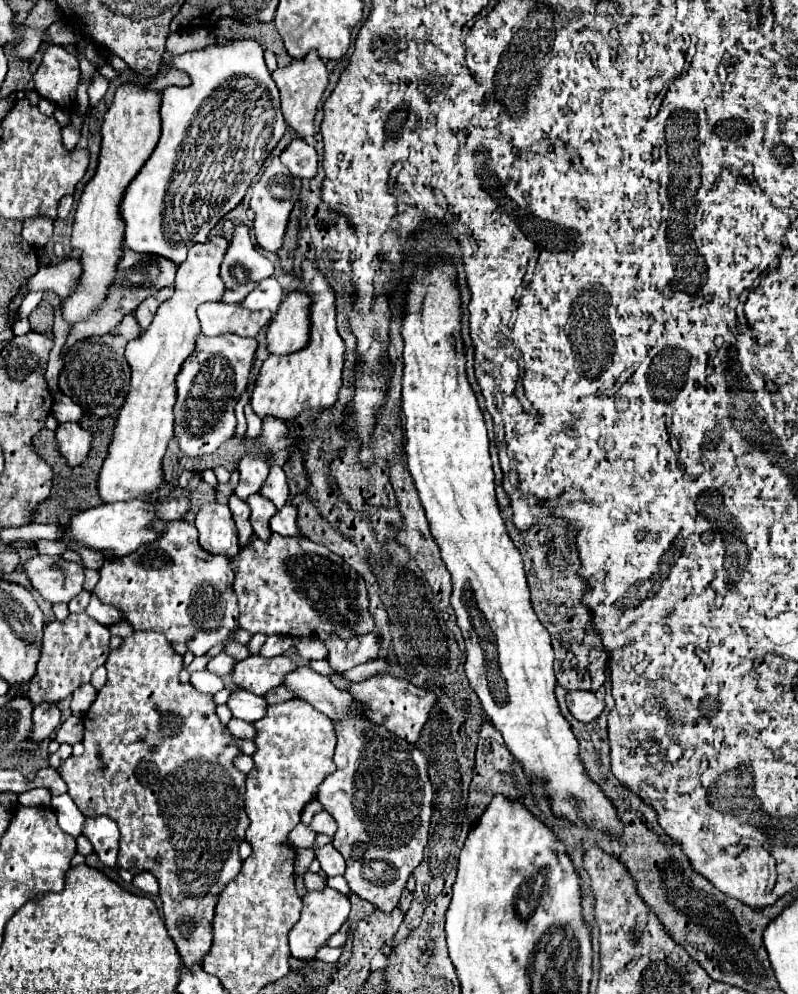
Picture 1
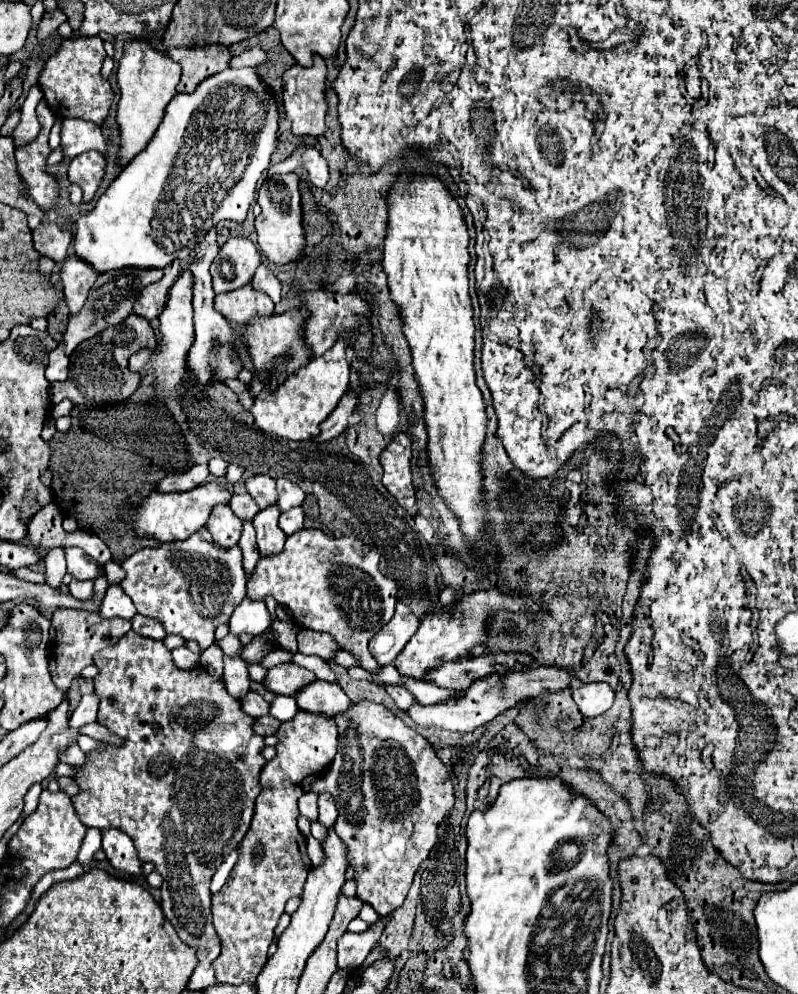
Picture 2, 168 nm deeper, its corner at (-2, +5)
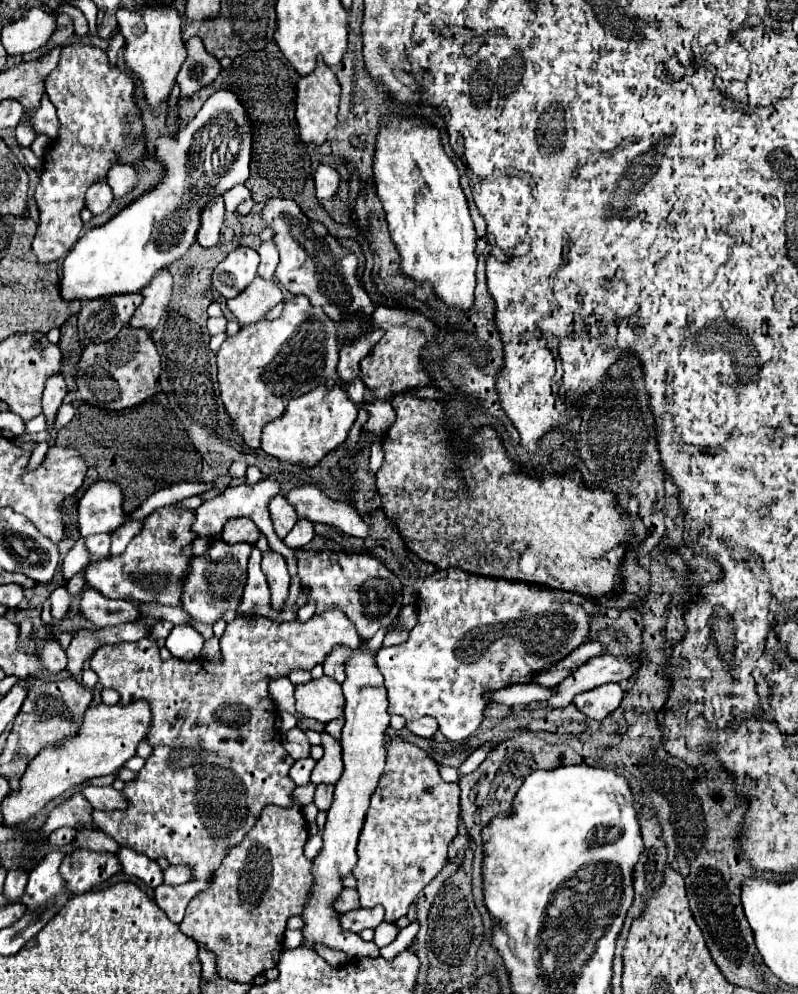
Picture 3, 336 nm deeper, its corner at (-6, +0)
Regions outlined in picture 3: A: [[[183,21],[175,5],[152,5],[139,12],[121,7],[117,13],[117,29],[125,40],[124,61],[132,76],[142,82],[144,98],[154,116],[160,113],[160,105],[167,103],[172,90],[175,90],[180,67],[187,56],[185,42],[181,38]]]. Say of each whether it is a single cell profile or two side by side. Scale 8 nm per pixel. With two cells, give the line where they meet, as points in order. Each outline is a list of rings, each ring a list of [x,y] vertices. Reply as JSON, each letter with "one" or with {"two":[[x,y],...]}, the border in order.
{"A":"one"}

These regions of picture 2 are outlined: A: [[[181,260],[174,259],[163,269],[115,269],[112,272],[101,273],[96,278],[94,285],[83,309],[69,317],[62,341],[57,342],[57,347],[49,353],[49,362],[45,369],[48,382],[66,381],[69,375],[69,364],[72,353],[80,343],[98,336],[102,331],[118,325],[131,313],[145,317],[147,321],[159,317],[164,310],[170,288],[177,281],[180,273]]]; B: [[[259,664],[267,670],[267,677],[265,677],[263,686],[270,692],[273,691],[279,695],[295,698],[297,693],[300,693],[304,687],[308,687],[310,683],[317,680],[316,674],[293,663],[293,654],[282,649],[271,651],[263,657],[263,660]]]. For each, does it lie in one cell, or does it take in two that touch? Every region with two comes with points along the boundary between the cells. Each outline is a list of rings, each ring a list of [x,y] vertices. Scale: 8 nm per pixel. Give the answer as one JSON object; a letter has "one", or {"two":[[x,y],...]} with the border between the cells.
{"A":{"two":[[162,269],[161,277],[139,293],[132,307],[133,312]]},"B":{"two":[[292,663],[280,663],[266,669]]}}

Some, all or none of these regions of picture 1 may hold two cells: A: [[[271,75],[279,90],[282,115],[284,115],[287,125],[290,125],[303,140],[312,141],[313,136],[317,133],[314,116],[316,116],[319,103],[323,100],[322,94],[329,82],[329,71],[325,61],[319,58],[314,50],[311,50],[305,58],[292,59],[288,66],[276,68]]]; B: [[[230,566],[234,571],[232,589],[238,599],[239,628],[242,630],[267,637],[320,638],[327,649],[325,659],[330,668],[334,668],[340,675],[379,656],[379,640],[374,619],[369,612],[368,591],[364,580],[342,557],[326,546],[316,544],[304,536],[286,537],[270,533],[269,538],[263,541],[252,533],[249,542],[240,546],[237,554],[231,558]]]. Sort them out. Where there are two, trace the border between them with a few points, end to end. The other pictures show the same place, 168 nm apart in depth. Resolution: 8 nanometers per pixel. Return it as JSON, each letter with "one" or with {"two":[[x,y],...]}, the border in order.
{"A":"one","B":{"two":[[374,631],[357,634],[347,639],[330,633],[323,640]]}}

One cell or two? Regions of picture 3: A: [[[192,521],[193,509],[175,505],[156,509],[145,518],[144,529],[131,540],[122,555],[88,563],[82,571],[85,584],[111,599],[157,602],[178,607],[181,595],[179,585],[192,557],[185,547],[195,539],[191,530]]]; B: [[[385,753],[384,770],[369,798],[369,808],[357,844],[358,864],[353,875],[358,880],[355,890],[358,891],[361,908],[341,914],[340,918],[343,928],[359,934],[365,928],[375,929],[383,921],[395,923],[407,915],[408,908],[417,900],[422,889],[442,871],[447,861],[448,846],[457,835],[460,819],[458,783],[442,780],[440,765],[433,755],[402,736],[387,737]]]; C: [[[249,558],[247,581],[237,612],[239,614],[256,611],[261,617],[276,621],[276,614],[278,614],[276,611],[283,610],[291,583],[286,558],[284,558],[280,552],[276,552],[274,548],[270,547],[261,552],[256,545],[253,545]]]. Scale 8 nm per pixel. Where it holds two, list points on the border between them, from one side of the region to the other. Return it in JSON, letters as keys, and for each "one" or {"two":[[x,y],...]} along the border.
{"A":"one","B":{"two":[[361,907],[371,907],[379,904],[384,910],[384,920]]},"C":{"two":[[262,552],[260,568],[269,586],[270,597],[268,603],[276,610]]}}

